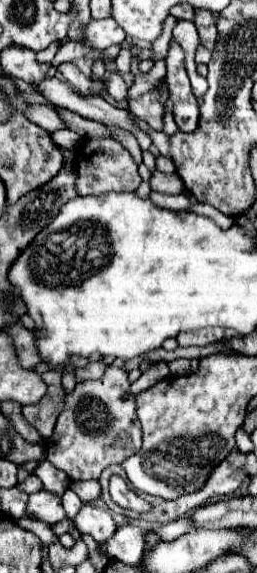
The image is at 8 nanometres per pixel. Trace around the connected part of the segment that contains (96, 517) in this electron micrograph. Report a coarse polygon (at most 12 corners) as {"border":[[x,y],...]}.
{"border":[[84,505],[76,515],[80,533],[96,543],[108,541],[116,531],[110,513]]}

